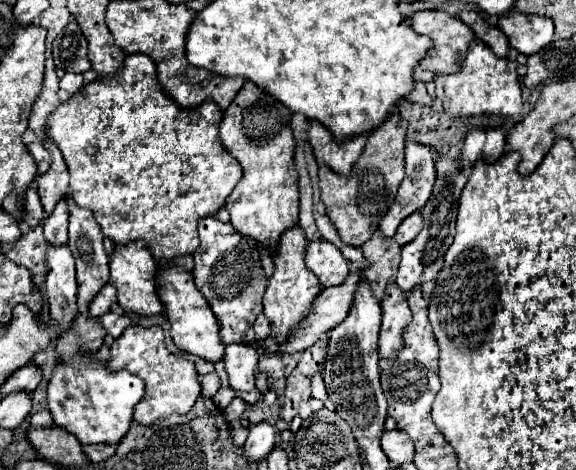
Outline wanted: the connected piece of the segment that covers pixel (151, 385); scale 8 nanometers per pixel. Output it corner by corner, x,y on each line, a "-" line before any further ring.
128,326
122,336
118,336
110,346
110,360
106,362
108,372
128,370
140,376
146,384
144,398
134,408
134,422
150,426
154,420
166,418
170,414
186,414
194,400
200,396
200,380
194,368
194,362
184,360
182,356
170,354
164,344
164,334
160,326

